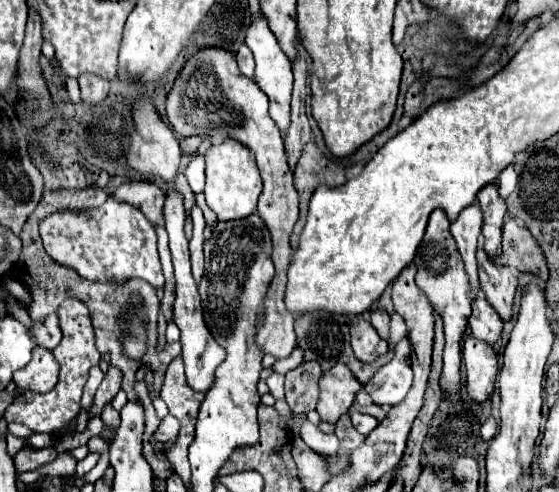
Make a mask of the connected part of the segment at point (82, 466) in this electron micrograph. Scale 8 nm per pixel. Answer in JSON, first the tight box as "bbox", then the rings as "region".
{"bbox":[77,453,99,475],"region":[[[89,453],[83,461],[79,461],[79,463],[77,463],[77,475],[89,473],[89,471],[97,465],[97,459],[99,459],[99,455],[97,455],[97,453]]]}

